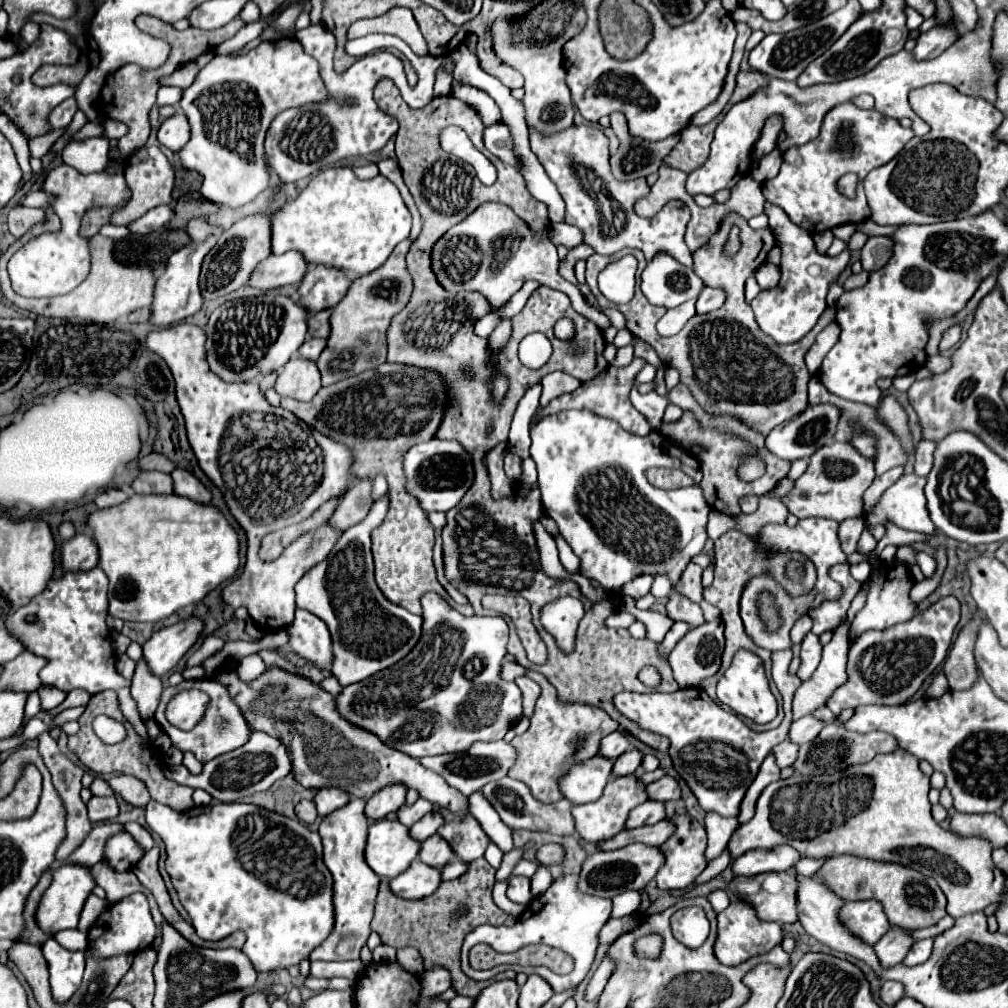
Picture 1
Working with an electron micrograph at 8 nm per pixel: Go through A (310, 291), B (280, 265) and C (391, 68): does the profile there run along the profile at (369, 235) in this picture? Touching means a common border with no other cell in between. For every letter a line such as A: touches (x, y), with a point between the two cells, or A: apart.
A: touches (334, 267)
B: touches (294, 249)
C: touches (325, 168)

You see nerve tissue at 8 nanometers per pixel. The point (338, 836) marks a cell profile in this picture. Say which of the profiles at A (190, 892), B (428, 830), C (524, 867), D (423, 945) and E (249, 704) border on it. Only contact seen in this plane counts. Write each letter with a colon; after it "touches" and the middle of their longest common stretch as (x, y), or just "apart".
A: touches (332, 892)
B: apart
C: apart
D: touches (378, 887)
E: touches (359, 798)

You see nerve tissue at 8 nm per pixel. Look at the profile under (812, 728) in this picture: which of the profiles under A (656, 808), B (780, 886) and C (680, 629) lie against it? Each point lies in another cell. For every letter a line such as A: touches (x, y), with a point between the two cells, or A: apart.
A: apart
B: apart
C: apart

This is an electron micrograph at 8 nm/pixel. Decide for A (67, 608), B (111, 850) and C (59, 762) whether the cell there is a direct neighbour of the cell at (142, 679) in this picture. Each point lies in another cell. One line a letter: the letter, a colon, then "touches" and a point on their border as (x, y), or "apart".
A: touches (134, 701)
B: apart
C: apart

